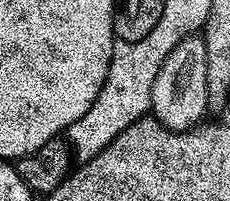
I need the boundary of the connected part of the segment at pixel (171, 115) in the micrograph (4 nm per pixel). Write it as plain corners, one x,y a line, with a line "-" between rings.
197,34
180,40
168,53
167,59
160,65
152,85
150,111
153,118
161,121
166,127
189,129
203,122
205,111
208,111
208,49
205,38

